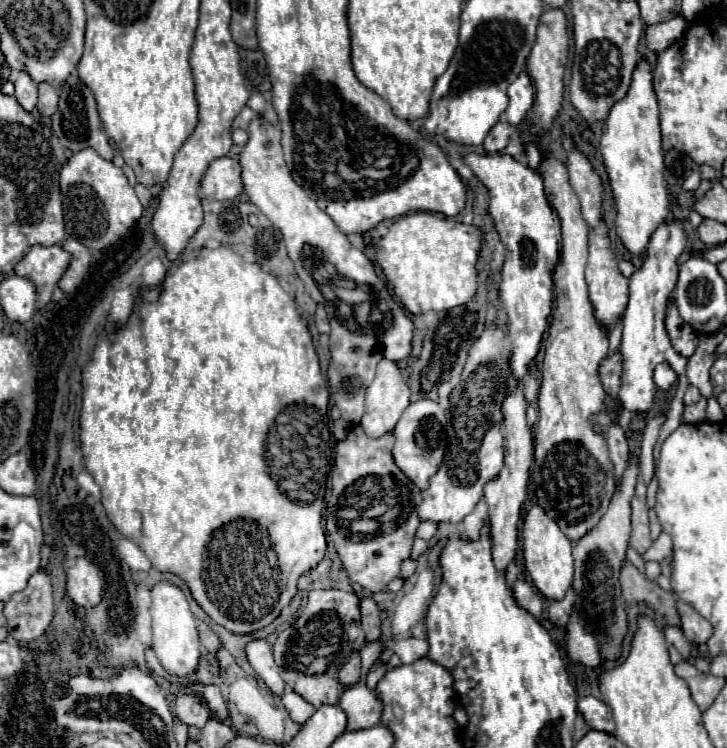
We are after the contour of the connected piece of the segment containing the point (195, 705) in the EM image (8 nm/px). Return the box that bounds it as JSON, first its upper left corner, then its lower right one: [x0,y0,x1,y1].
[175,695,209,727]

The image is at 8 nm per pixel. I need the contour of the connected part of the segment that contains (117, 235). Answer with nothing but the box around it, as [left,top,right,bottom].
[61,149,143,249]

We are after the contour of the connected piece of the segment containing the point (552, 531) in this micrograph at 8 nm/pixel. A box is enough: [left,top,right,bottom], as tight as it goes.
[523,507,573,599]

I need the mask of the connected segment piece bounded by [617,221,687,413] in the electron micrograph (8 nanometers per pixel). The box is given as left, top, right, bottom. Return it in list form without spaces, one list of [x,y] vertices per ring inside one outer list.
[[[681,221],[661,225],[649,243],[649,255],[641,269],[633,273],[629,279],[629,305],[623,317],[623,339],[621,339],[621,357],[623,357],[623,373],[621,373],[621,389],[619,389],[619,403],[629,411],[643,411],[649,413],[655,405],[657,387],[653,385],[653,369],[655,365],[667,361],[673,371],[679,375],[679,383],[685,379],[685,365],[687,359],[675,353],[669,343],[669,335],[665,331],[665,307],[667,297],[673,293],[677,283],[677,257],[685,249],[685,233]]]

